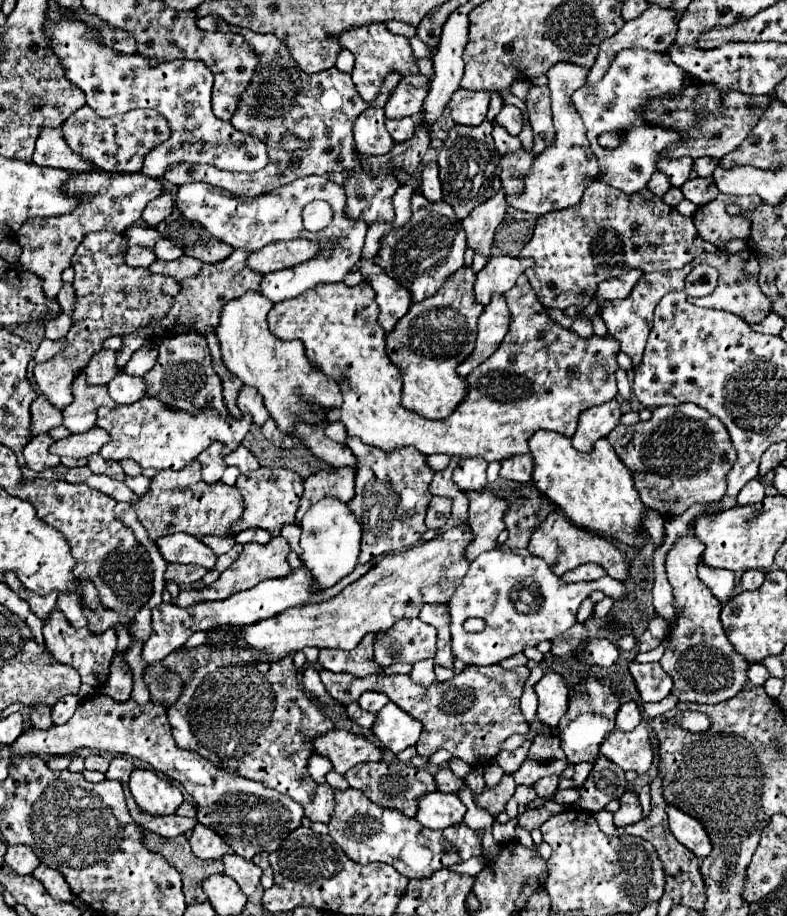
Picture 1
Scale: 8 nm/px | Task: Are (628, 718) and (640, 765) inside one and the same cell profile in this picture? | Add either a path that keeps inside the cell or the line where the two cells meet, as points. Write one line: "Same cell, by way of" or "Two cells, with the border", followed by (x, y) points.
Two cells, with the border (615, 727), (620, 730), (632, 731), (643, 719)

